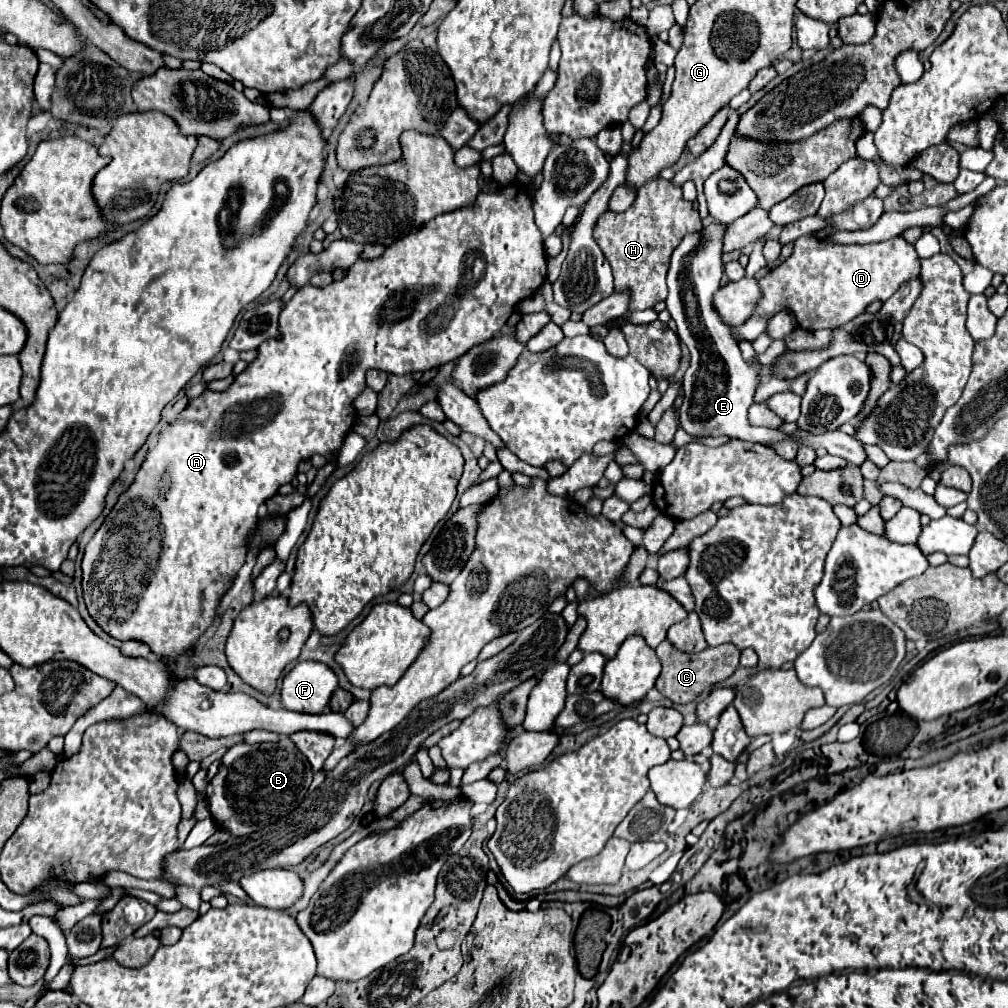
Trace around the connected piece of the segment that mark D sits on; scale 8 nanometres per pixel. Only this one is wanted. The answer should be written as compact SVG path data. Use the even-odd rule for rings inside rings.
M809 233L795 241L793 253L785 263L769 271L765 277L757 279L761 289L761 299L753 315L771 319L779 311L791 311L801 329L835 329L855 319L857 315L861 315L869 303L887 301L905 281L919 277L919 269L921 269L921 263L919 263L917 251L903 237L895 237L895 239L871 243L871 245L837 245L837 243L825 243Z

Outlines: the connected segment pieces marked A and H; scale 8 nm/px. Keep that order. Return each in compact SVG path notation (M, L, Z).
M507 185L499 187L493 193L481 191L475 199L473 207L461 207L455 209L447 215L439 215L427 225L423 225L419 231L409 233L407 237L395 241L395 245L387 247L381 257L363 261L359 259L355 265L349 267L347 275L341 281L335 281L327 287L313 287L313 285L303 285L291 301L283 307L281 317L279 317L279 339L265 341L259 347L259 355L249 367L235 377L233 385L223 391L203 391L197 399L191 399L189 405L173 419L163 435L159 437L157 445L149 449L137 479L133 485L119 497L117 505L109 513L109 517L103 521L99 531L93 535L89 541L85 555L83 555L83 599L87 605L89 615L97 621L97 625L111 635L113 639L119 641L141 641L149 645L149 649L173 663L167 663L167 669L173 679L187 679L187 669L193 667L191 653L193 645L199 641L199 637L211 627L211 623L217 617L217 607L223 599L223 595L231 589L235 577L239 575L239 569L245 565L245 557L249 553L247 541L253 535L253 529L257 525L257 509L261 503L265 503L269 497L277 493L277 489L285 483L291 483L293 475L297 473L297 465L303 459L309 459L313 453L329 457L331 453L339 451L343 445L345 433L353 427L355 423L355 409L351 401L363 391L365 387L365 371L367 369L385 369L387 373L415 373L415 371L429 371L435 367L441 367L449 361L455 361L467 349L473 345L479 345L483 341L489 341L499 333L499 329L507 323L507 319L513 313L513 305L519 301L531 297L537 293L537 289L543 285L547 277L547 257L543 251L543 235L539 233L535 221L533 221L533 205L531 205L531 193L521 187L521 185Z
M653 179L639 187L635 203L623 211L605 211L595 223L595 241L609 261L615 277L617 291L629 291L631 311L643 311L667 297L667 269L671 253L687 233L699 233L703 229L699 213L691 201L683 199L681 187L665 179Z

